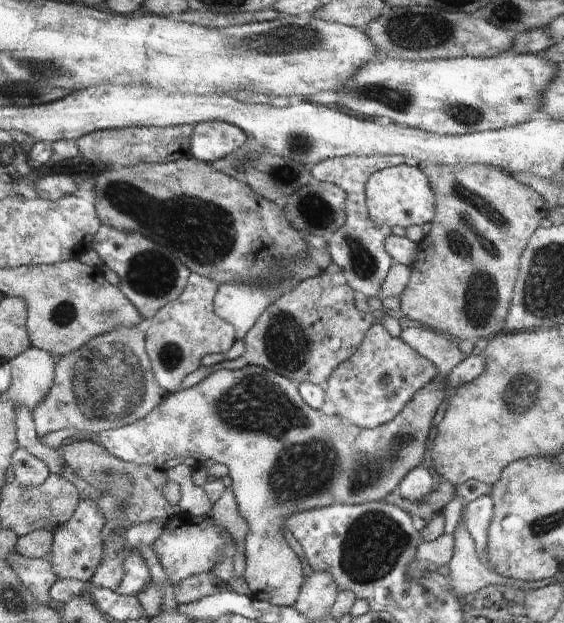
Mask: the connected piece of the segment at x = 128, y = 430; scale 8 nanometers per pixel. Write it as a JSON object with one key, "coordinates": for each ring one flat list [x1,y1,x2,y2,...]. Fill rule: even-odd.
{"coordinates":[[421,324,418,326,408,326,403,329,400,334,400,339,416,349,421,356,427,357,432,361,432,363,438,368,438,375,436,376,436,379,433,379,420,391,416,392,411,402,407,404,404,410,401,411,395,419,374,429,362,429,361,427,354,425,352,422,347,422,345,418,342,418,337,414,329,415,328,413,314,409,304,400,304,397,300,395,299,385,292,380,289,380,288,377,281,376,281,374,275,374,275,372,269,372,266,368,261,368,257,365,249,365,245,368,231,372,227,369,212,372,209,376,192,387,166,395,163,402,149,412,147,416,144,416,143,419,136,420,135,423,129,423,128,425,123,425,116,429,101,431,96,437,96,440,104,445,104,448,108,449,108,451,119,460,128,461,129,463,136,465,151,465,167,471,168,468,176,467,177,465,190,465,193,468,196,468,202,465,208,458,213,458,216,463,221,463,229,468,229,476,232,480,231,489,238,506,238,511,246,520,248,526,247,536,244,540,247,572,255,572,257,578,263,578,263,580,267,578,267,580,273,580,273,582,283,582,283,584,285,584,285,592,287,592,285,596,289,596,289,594,293,594,293,592,291,592,293,586,289,584,289,582,291,582,291,576,287,576,287,578,285,578,285,574,281,576,281,568,291,568,291,570,295,570,295,574,297,574,297,590,301,590,301,586,303,586,306,578,303,575,301,559,295,554,293,549,289,547,287,538,282,534,281,530,283,528,286,530,285,521,297,513,320,509,328,507,329,505,360,505,361,503,383,501,387,496,394,496,396,494,396,488,400,486,408,472,421,466,421,460,423,460,423,454,425,454,425,440,427,440,427,434,431,432,431,420,433,420,433,416,435,416,435,410,439,408,439,398,443,398,443,390,439,392,439,384,441,384,441,388,443,388,445,378,448,378,449,380,453,370,455,370,455,368,467,358,463,351,462,344,453,342,453,339,451,337,447,338,445,333,435,333,433,330,429,330,428,327,422,326]]}

